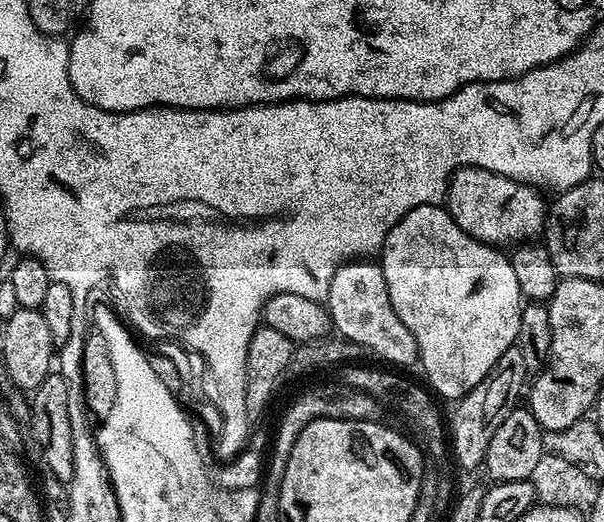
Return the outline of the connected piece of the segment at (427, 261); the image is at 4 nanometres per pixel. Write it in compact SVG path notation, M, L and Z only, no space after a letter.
M428 203L408 211L394 225L391 233L387 233L385 244L382 245L379 252L383 277L387 277L387 289L391 293L391 305L395 305L395 313L399 313L399 321L403 321L403 325L407 325L407 329L411 329L411 333L415 337L419 352L419 367L425 370L425 375L429 378L430 384L428 383L428 386L438 396L441 394L443 398L450 399L450 401L461 399L471 389L475 389L475 385L479 385L479 381L483 381L483 377L487 377L487 373L491 373L495 361L499 361L499 357L503 357L503 353L507 353L507 349L517 342L523 296L519 289L519 281L515 281L515 269L509 263L509 255L501 251L504 250L488 243L481 243L475 237L468 235L463 229L459 229L459 225L449 216L449 212L444 206Z

